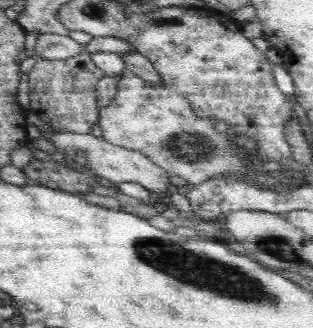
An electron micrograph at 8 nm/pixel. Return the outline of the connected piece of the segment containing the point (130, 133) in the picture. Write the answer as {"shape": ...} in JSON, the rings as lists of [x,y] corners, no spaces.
{"shape":[[[128,68],[120,75],[121,79],[117,81],[117,93],[113,96],[112,103],[100,110],[100,119],[97,125],[101,129],[103,140],[119,147],[142,152],[144,156],[148,156],[148,159],[151,159],[170,175],[184,177],[194,185],[218,179],[218,175],[234,175],[234,173],[242,175],[242,171],[248,169],[242,159],[236,159],[238,153],[230,151],[228,139],[224,135],[216,133],[216,129],[214,129],[212,121],[208,121],[208,117],[204,121],[205,117],[197,115],[195,106],[191,104],[191,101],[186,100],[186,97],[180,92],[174,89],[170,90],[162,82],[152,84]]]}

